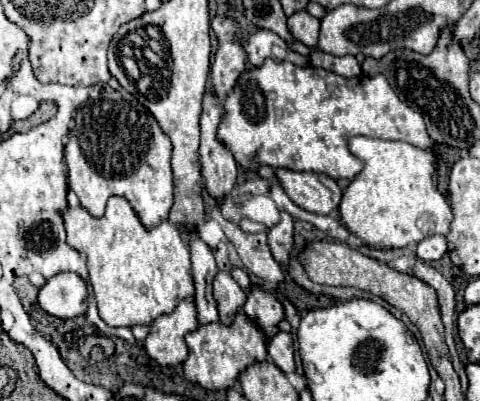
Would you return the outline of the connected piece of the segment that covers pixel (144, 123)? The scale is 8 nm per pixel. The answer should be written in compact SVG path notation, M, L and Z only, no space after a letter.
M104 90L98 98L90 98L76 114L76 126L70 132L70 140L64 148L64 158L68 164L68 186L76 192L80 204L92 214L102 216L106 200L110 196L124 196L130 200L134 210L138 212L142 224L146 228L156 226L158 222L168 218L172 208L172 142L160 130L154 116L128 92L128 90Z

